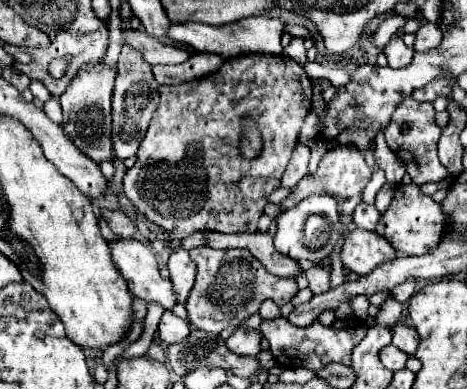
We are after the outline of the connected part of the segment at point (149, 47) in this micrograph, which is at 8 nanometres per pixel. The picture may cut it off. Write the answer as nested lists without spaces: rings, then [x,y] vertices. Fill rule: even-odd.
[[[123,29],[125,35],[125,45],[135,47],[137,51],[143,53],[143,57],[147,59],[147,63],[155,65],[155,63],[167,63],[167,65],[177,65],[187,61],[193,53],[189,49],[183,47],[175,47],[169,45],[165,41],[153,39],[143,31],[133,31],[133,29]]]

